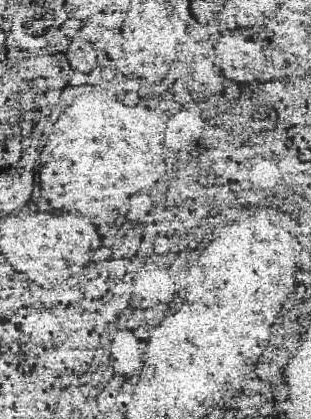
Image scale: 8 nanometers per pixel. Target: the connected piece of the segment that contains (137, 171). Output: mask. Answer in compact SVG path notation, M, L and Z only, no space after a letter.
M81 93L61 111L61 117L53 123L51 133L41 147L39 159L39 185L45 201L53 209L97 215L115 207L121 199L129 197L137 189L149 189L163 173L165 159L159 147L163 131L159 127L159 115L141 105L125 105L109 99L105 93Z

